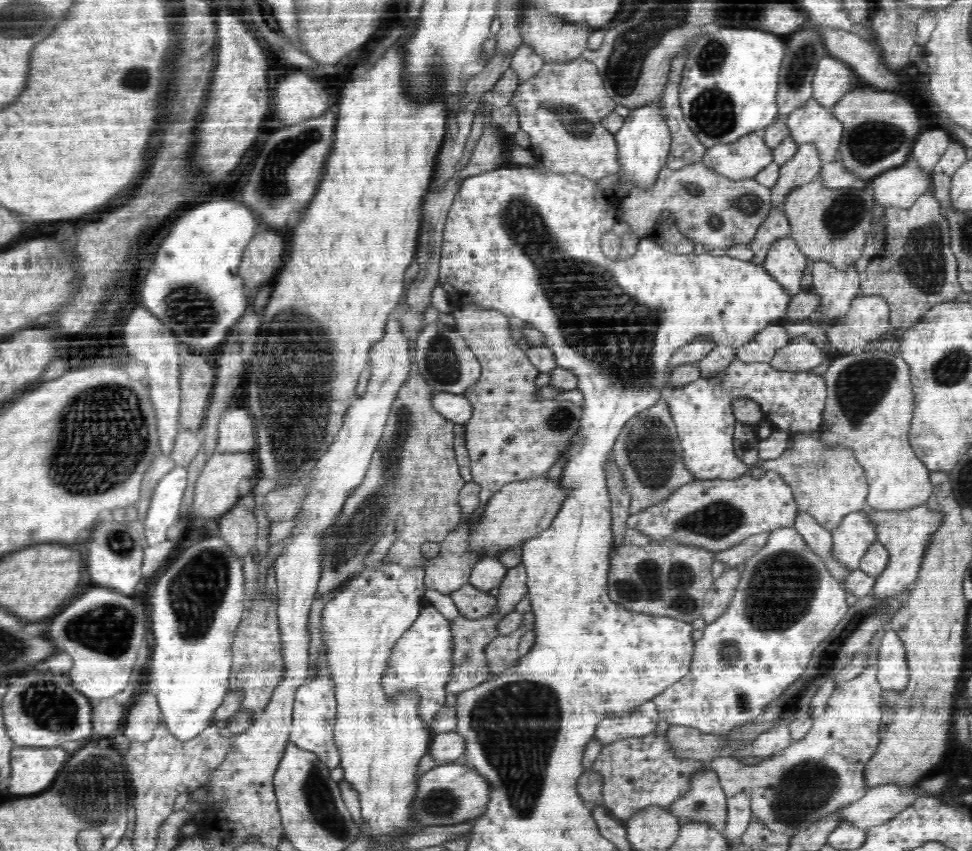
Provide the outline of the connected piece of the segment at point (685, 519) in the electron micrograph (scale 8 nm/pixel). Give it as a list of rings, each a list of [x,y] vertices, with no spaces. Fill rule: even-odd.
[[[766,471],[760,479],[746,474],[731,481],[694,478],[662,503],[632,513],[627,526],[650,540],[675,537],[683,544],[695,545],[715,553],[732,548],[752,535],[793,527],[798,515],[792,487],[776,471]]]

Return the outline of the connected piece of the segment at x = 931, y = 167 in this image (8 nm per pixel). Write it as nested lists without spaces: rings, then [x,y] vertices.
[[[942,125],[923,132],[912,147],[911,156],[925,172],[933,173],[948,145],[955,138]]]

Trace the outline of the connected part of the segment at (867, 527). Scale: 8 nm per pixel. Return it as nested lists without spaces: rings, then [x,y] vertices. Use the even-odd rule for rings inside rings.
[[[866,509],[851,512],[838,528],[831,531],[834,548],[832,553],[838,561],[850,565],[850,569],[859,568],[859,561],[866,554],[868,547],[878,538],[877,526]]]

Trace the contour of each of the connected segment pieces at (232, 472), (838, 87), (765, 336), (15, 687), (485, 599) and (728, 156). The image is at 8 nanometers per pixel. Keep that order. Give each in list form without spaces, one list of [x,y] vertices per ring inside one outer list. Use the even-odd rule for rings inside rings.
[[[224,452],[212,454],[206,461],[194,487],[194,498],[191,511],[194,518],[216,519],[223,517],[241,498],[239,484],[244,479],[256,480],[258,470],[252,452]]]
[[[824,55],[818,63],[812,79],[811,98],[824,108],[833,107],[852,88],[852,70],[846,61]]]
[[[770,323],[746,344],[737,348],[737,358],[742,363],[770,363],[779,348],[789,343],[783,323]]]
[[[26,672],[8,678],[8,696],[4,696],[3,721],[16,746],[62,746],[68,740],[86,740],[92,736],[92,706],[62,674]]]
[[[471,584],[449,593],[459,614],[466,617],[489,616],[497,604],[495,592],[482,592]]]
[[[751,132],[730,144],[717,144],[707,148],[701,160],[712,172],[730,180],[755,177],[758,171],[773,161],[772,148],[768,148],[761,132]]]

